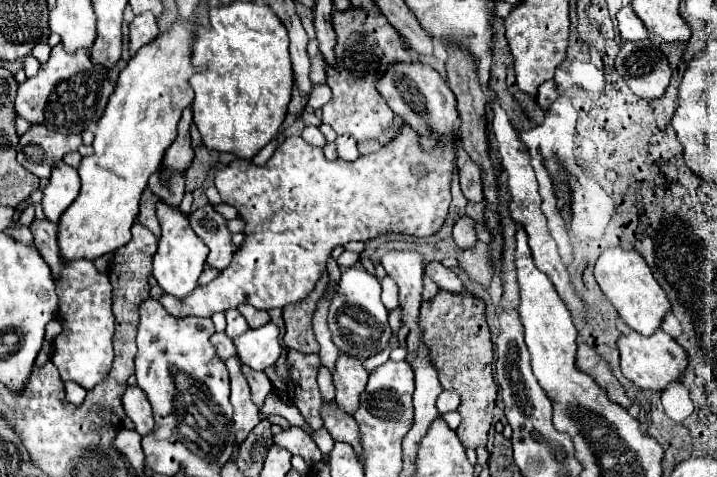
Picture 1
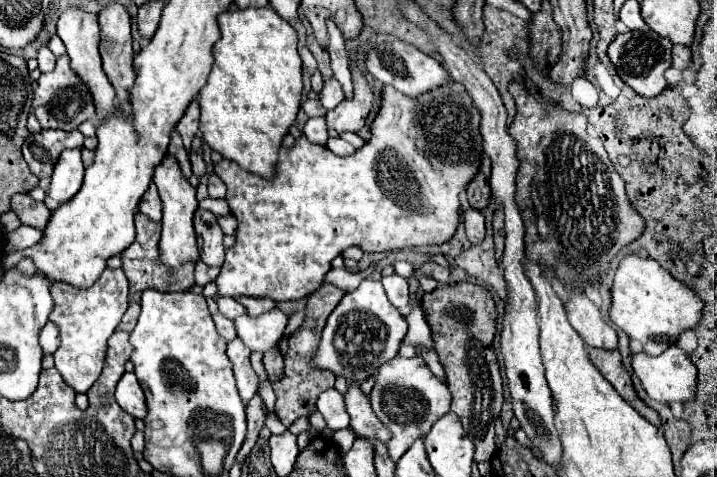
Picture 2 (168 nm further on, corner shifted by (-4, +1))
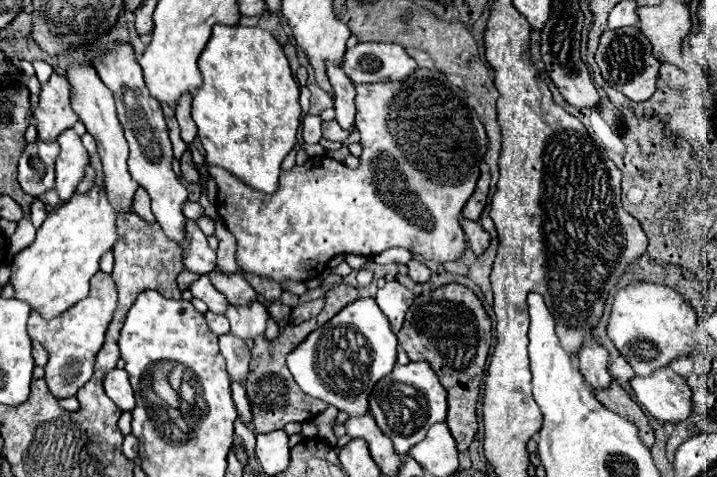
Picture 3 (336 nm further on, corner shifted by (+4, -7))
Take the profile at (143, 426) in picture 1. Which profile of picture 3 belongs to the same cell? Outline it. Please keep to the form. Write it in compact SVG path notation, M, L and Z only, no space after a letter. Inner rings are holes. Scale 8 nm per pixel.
M113 368L111 372L105 374L103 378L103 388L105 394L125 412L131 412L135 408L135 398L133 398L133 390L127 378L127 372L121 368Z

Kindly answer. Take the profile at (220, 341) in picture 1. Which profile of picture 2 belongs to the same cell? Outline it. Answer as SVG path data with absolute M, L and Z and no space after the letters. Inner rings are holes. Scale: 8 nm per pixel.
M215 314L213 320L215 320L215 326L217 326L217 332L219 332L227 342L231 342L231 340L237 336L237 334L235 334L235 326L233 326L231 320L227 320L227 318L221 316L221 314Z

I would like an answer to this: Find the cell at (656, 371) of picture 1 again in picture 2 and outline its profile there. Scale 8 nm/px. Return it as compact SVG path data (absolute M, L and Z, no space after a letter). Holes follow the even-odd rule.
M667 348L663 354L659 356L647 356L645 352L637 352L633 354L631 360L633 372L637 374L637 378L641 380L641 386L645 388L645 392L649 394L649 398L659 400L659 402L687 402L695 396L695 380L697 380L697 368L691 362L691 358L679 348Z

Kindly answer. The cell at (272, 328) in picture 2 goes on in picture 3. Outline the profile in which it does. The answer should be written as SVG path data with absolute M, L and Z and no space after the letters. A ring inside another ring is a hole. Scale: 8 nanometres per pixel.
M261 302L247 304L243 308L235 308L229 304L225 316L231 322L231 332L247 340L247 338L257 338L259 334L265 332L265 322L269 318L269 312Z

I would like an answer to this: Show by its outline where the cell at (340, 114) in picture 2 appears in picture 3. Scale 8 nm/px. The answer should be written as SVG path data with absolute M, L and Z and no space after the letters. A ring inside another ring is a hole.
M337 120L323 122L323 138L327 138L327 140L343 142L349 134L351 134L351 130L343 130L343 128L337 124Z

